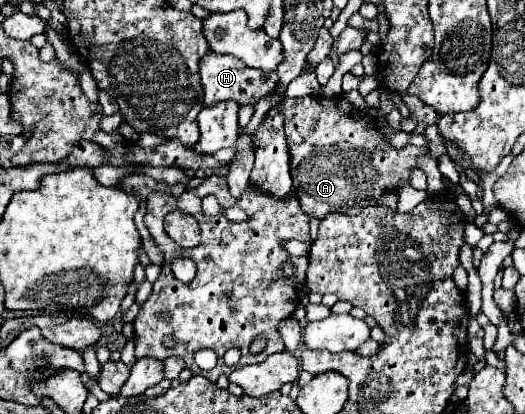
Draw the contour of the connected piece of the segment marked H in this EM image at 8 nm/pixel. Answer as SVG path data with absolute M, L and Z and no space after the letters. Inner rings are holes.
M208 51L200 59L200 77L202 77L202 89L204 89L204 105L214 105L214 103L228 101L228 99L234 99L238 103L260 101L262 97L274 91L274 85L278 79L276 73L262 73L260 69L250 69L238 57L218 55L212 51Z

